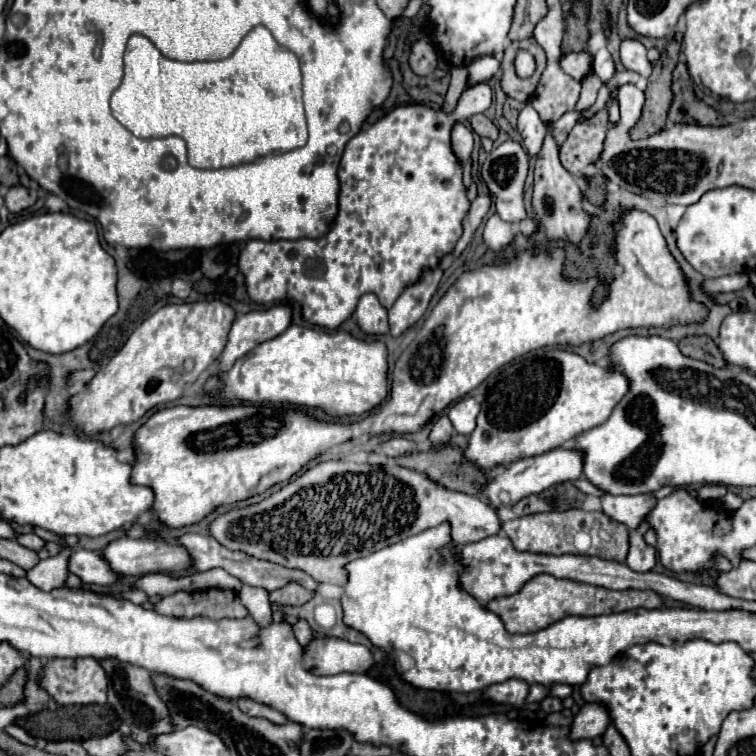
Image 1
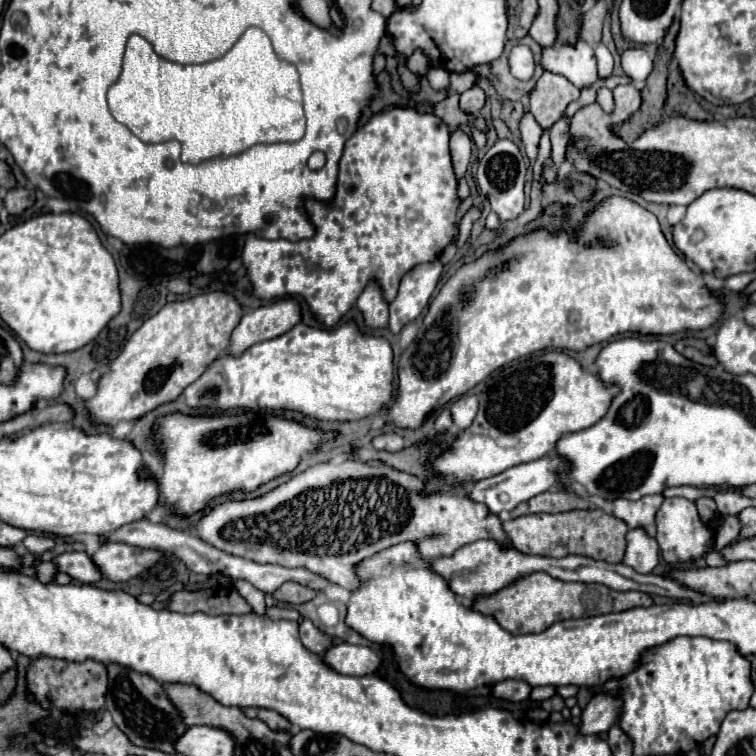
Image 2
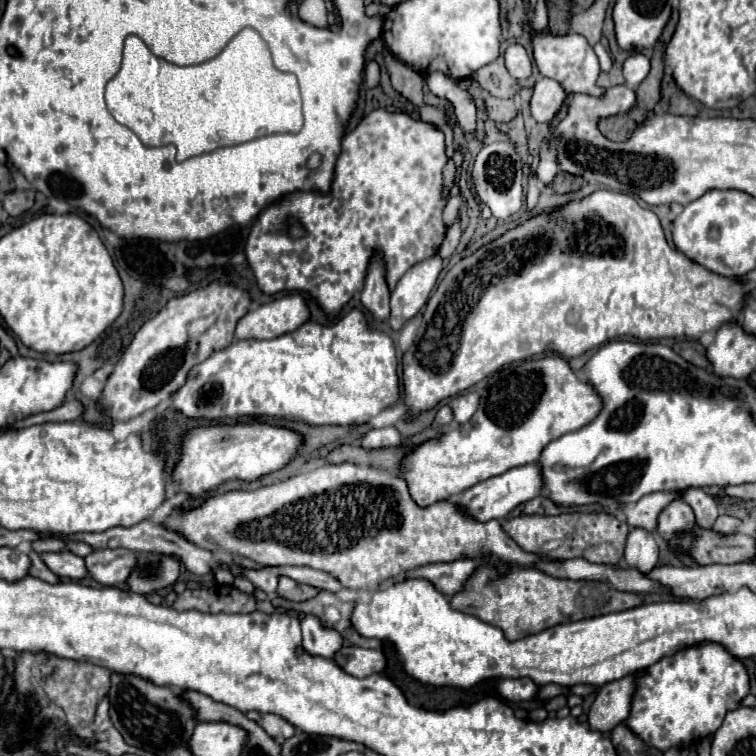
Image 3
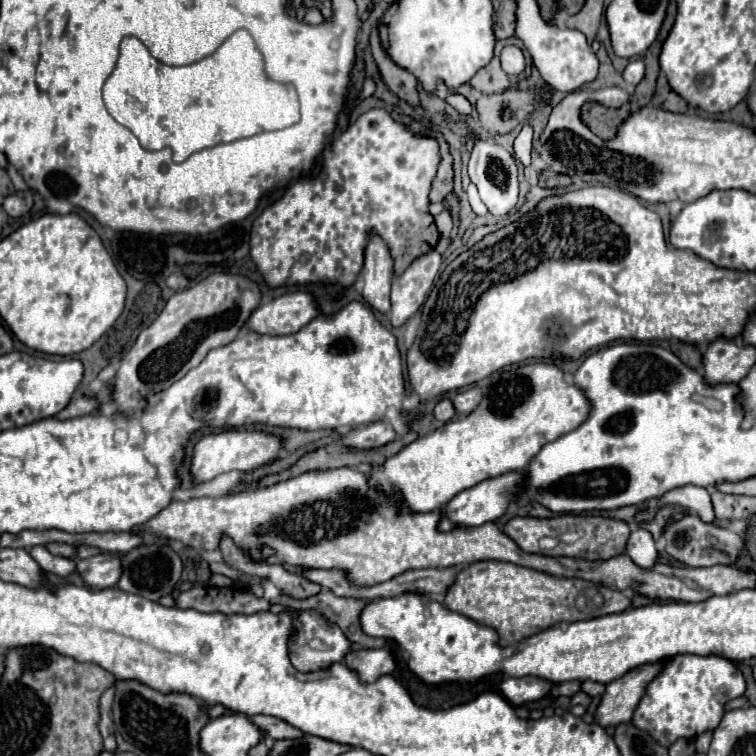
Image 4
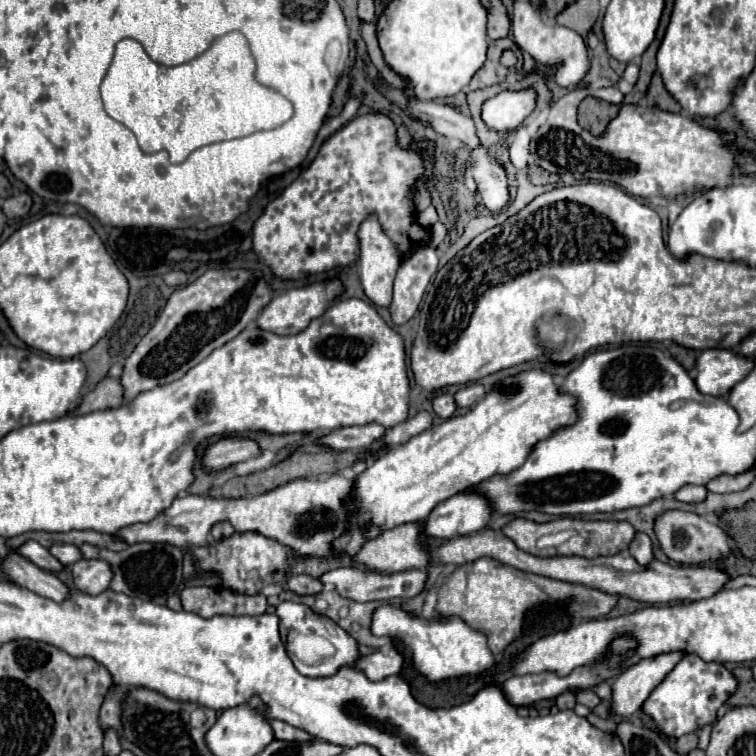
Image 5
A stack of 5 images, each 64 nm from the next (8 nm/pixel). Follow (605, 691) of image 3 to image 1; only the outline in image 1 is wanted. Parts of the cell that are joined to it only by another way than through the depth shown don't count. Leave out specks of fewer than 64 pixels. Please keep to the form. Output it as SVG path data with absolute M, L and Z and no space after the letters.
M584 704L570 724L572 740L592 740L604 734L610 718L604 706L600 704Z

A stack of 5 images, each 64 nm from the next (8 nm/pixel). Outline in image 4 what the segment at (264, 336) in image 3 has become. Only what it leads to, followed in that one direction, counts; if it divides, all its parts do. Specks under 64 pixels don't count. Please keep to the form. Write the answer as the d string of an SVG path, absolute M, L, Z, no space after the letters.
M288 292L268 304L258 306L246 320L244 328L256 334L280 336L294 334L316 316L314 300L308 292Z

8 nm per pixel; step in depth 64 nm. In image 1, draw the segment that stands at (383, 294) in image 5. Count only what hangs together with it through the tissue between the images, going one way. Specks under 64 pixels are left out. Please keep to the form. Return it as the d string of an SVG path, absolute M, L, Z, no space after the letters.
M364 294L356 308L356 320L364 334L380 336L388 334L388 316L386 310L380 306L378 298L374 294Z

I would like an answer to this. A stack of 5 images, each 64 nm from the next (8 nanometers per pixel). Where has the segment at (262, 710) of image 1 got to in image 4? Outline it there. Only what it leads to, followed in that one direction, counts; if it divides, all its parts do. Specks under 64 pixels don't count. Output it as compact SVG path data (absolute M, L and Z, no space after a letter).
M258 714L258 716L250 716L248 720L250 720L254 726L258 726L258 728L260 728L268 738L272 738L272 740L300 738L300 736L302 736L302 732L300 732L298 728L290 726L288 722L284 722L284 720L276 718L276 716L262 716L262 714Z

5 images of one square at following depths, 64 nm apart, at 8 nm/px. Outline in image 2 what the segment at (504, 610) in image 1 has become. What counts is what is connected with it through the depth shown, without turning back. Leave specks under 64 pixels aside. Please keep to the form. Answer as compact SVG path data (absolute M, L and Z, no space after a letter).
M534 572L510 584L508 588L480 598L474 604L474 610L494 616L496 622L508 630L510 634L536 634L546 630L558 620L568 618L584 618L584 616L598 616L610 612L624 612L636 606L652 606L652 596L644 592L616 592L600 584L580 584L580 582L564 582L548 576L546 572Z

